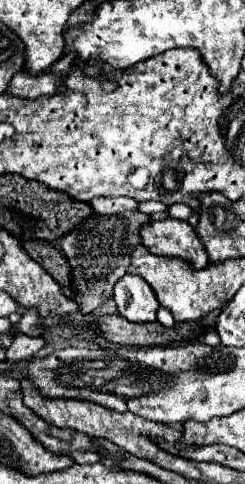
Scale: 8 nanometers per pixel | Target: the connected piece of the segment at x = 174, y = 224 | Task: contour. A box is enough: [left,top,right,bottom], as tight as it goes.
[140,219,208,269]

